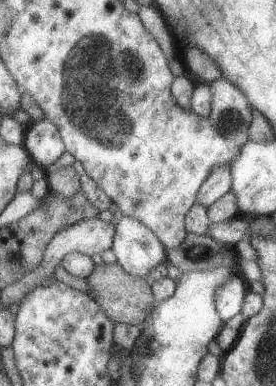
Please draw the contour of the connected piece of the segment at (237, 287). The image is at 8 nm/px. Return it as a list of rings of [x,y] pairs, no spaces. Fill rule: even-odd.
[[[232,274],[220,287],[214,289],[214,305],[222,322],[239,313],[247,287],[239,275]]]

